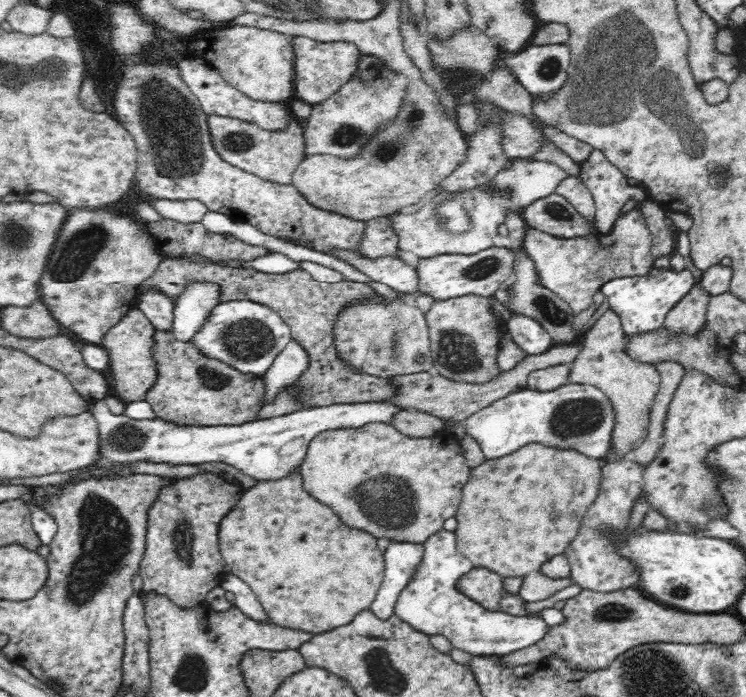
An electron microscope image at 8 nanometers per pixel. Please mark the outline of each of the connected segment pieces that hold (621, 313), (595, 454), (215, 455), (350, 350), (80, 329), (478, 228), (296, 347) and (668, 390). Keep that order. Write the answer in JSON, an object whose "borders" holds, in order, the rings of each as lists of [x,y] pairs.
{"borders":[[[[670,268],[670,270],[652,270],[650,274],[642,278],[612,280],[602,286],[602,292],[608,300],[610,310],[620,318],[624,334],[644,334],[644,332],[652,332],[664,326],[670,310],[680,302],[680,298],[688,290],[692,290],[694,284],[696,284],[696,278],[692,270],[684,268],[680,272],[674,272]]],[[[566,384],[556,390],[540,392],[522,388],[494,404],[478,410],[466,422],[470,432],[482,446],[486,460],[504,458],[528,444],[544,444],[556,450],[576,450],[590,458],[612,458],[610,436],[614,430],[614,410],[610,398],[590,384]]],[[[94,402],[88,410],[98,420],[102,458],[96,462],[150,462],[150,464],[172,464],[172,466],[192,466],[208,462],[224,462],[240,470],[242,474],[256,480],[278,480],[284,478],[294,468],[300,468],[306,458],[310,440],[324,430],[350,428],[356,430],[370,422],[392,424],[392,416],[402,412],[402,408],[390,402],[354,402],[354,404],[328,404],[302,408],[292,414],[282,414],[274,418],[254,420],[238,426],[178,426],[166,420],[132,420],[114,416],[106,402]]],[[[400,294],[390,302],[382,296],[362,298],[344,306],[334,322],[334,348],[338,360],[352,368],[356,374],[368,374],[376,378],[400,378],[418,372],[428,372],[432,362],[432,342],[426,312],[418,308],[416,294]]],[[[66,208],[66,212],[66,222],[58,232],[50,262],[40,280],[40,300],[48,306],[60,326],[66,326],[76,334],[76,338],[90,344],[102,344],[106,332],[126,318],[126,314],[136,306],[138,286],[154,276],[164,256],[160,256],[156,242],[148,236],[148,232],[144,232],[142,224],[130,216],[116,216],[92,208]]],[[[516,158],[482,186],[462,194],[436,188],[416,206],[388,214],[386,220],[394,236],[398,236],[398,250],[412,252],[420,260],[438,258],[442,254],[478,254],[494,246],[494,238],[500,236],[500,226],[508,222],[508,214],[518,214],[532,202],[554,194],[568,176],[570,174],[554,162]]],[[[290,342],[280,356],[276,358],[274,366],[262,376],[266,382],[266,402],[270,404],[274,400],[274,396],[284,388],[284,386],[292,386],[294,382],[298,382],[298,378],[312,366],[312,358],[310,354],[298,344],[298,342]]],[[[660,362],[656,364],[656,370],[660,372],[660,390],[656,394],[656,400],[654,400],[654,406],[652,406],[652,414],[650,414],[650,428],[648,428],[648,434],[644,440],[640,440],[638,448],[632,450],[630,454],[624,454],[624,458],[628,460],[634,460],[642,466],[650,464],[664,438],[662,438],[662,432],[664,432],[664,422],[666,422],[666,412],[668,412],[668,406],[678,390],[678,384],[684,380],[686,376],[686,370],[682,364],[674,364],[674,362]]]]}

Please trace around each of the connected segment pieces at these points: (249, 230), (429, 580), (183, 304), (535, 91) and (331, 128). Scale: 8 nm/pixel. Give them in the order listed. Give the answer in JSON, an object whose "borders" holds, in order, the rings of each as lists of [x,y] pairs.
{"borders":[[[[208,212],[202,220],[204,228],[210,230],[212,234],[230,234],[234,236],[236,240],[240,242],[246,242],[250,246],[258,246],[258,248],[264,248],[266,252],[272,252],[272,254],[284,254],[296,262],[316,262],[316,264],[322,264],[322,266],[328,266],[328,268],[334,268],[338,270],[340,274],[344,274],[348,280],[352,282],[370,282],[370,278],[352,268],[350,264],[342,262],[342,260],[336,260],[336,258],[330,258],[326,254],[320,254],[320,252],[314,252],[314,250],[308,250],[308,248],[302,248],[302,246],[296,246],[296,244],[290,244],[290,242],[284,242],[280,238],[274,238],[274,236],[268,236],[268,234],[262,234],[260,230],[256,230],[252,224],[248,222],[240,222],[240,220],[230,220],[230,216],[226,214],[220,214],[220,212]]],[[[440,530],[438,534],[426,538],[422,546],[422,560],[414,568],[412,580],[398,594],[398,600],[394,604],[394,616],[398,616],[402,622],[408,622],[430,638],[446,636],[454,648],[478,658],[514,654],[514,650],[534,646],[546,636],[548,624],[540,616],[512,616],[504,612],[490,612],[456,588],[458,578],[470,572],[474,564],[458,552],[454,532]]],[[[212,284],[190,286],[178,302],[174,302],[174,328],[172,334],[180,342],[190,342],[200,330],[206,316],[220,304],[218,288]]],[[[550,44],[550,46],[526,46],[520,52],[502,52],[498,66],[508,66],[518,82],[528,90],[528,94],[550,98],[566,82],[570,70],[570,44]]],[[[382,62],[366,72],[358,70],[354,78],[346,82],[334,96],[320,102],[318,106],[312,106],[308,120],[304,120],[304,158],[324,154],[354,158],[370,134],[374,134],[378,126],[384,126],[384,122],[390,122],[398,114],[404,88],[406,78],[396,78],[396,74]]]]}

